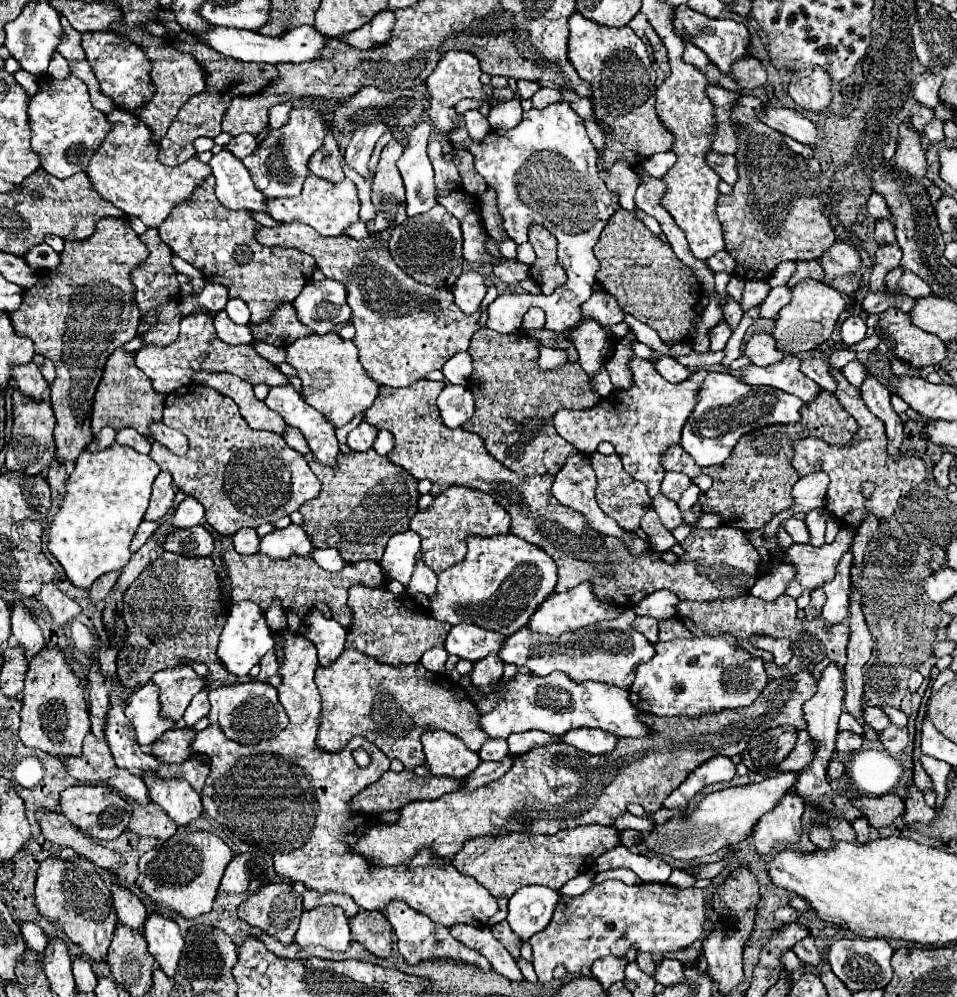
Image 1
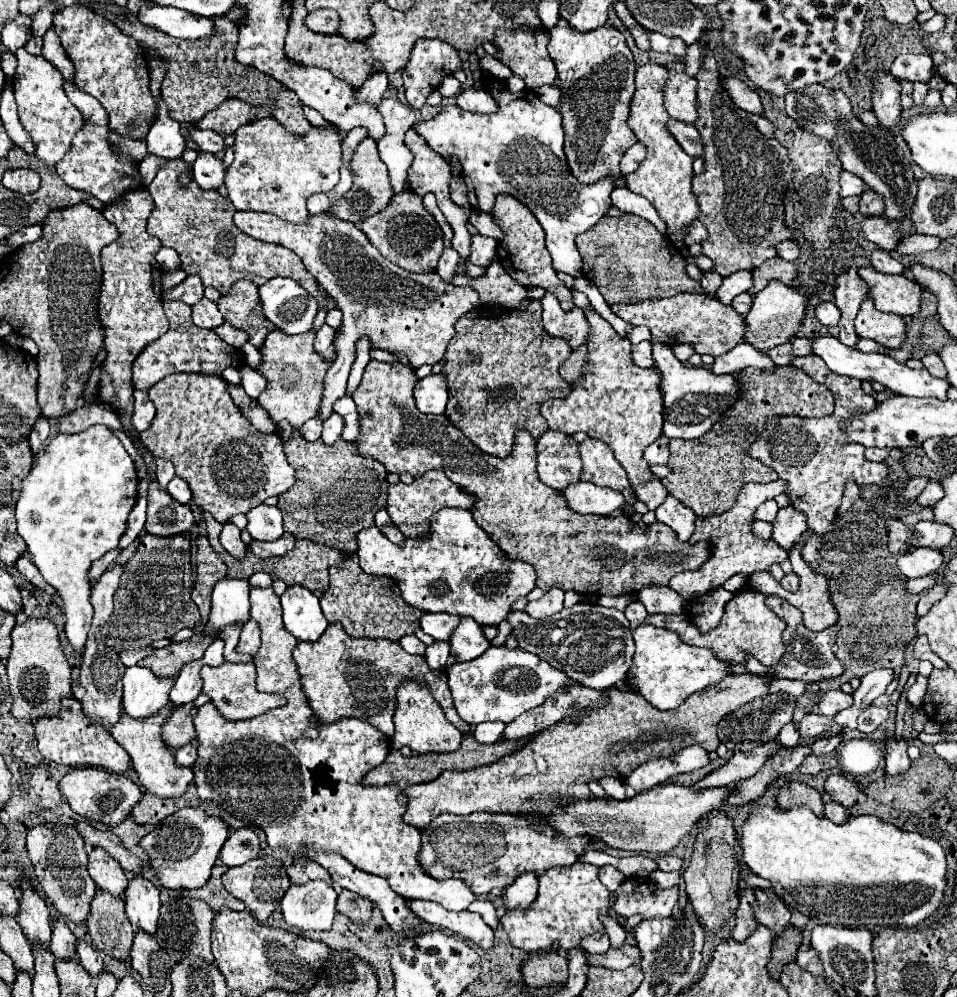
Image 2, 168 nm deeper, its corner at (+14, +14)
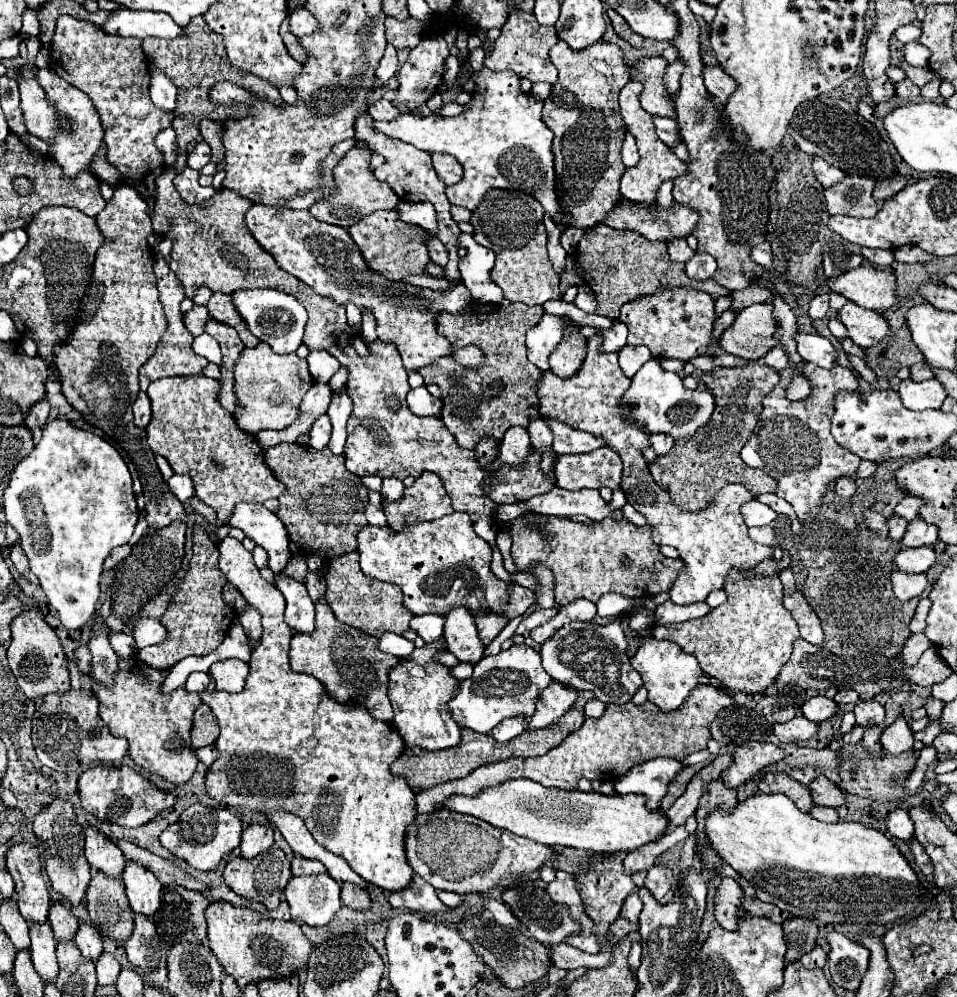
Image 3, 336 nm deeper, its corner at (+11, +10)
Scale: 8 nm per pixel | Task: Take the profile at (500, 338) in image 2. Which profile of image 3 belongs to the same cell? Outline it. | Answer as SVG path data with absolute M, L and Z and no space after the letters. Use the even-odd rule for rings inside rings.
M471 303L459 313L439 313L439 317L435 317L437 331L451 341L453 349L477 345L485 353L485 365L481 369L461 367L453 361L453 355L447 355L437 363L419 369L425 385L437 383L441 387L441 419L461 447L475 449L483 437L495 437L495 441L501 441L509 427L527 427L531 421L541 417L537 385L545 371L539 371L537 365L527 361L525 333L541 319L543 313L545 311L541 305L531 307L523 303L511 303L509 307L499 307L487 303Z

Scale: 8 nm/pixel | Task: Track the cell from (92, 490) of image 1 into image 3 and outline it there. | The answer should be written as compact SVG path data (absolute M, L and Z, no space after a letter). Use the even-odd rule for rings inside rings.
M63 419L51 421L41 429L41 439L19 465L13 469L9 487L5 489L5 517L19 533L21 547L29 557L31 571L37 575L49 605L59 611L63 627L69 631L81 629L95 617L99 599L99 579L105 557L119 545L129 543L133 527L139 519L139 509L133 493L131 473L119 455L103 437L79 429Z

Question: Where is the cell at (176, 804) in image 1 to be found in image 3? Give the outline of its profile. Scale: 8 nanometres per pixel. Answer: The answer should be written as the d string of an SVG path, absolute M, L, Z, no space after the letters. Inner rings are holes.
M137 655L127 659L119 657L119 675L111 689L93 685L93 691L99 699L99 717L107 723L109 731L115 737L125 737L129 741L129 755L135 765L163 777L173 785L187 783L197 767L197 757L191 749L191 721L193 711L201 705L197 693L187 693L183 687L175 689L169 695L159 693L159 685L167 671L151 669Z

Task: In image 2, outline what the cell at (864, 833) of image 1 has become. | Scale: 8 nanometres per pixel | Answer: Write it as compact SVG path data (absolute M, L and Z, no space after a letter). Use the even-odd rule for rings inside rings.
M828 801L824 805L824 817L834 821L834 823L844 823L846 821L846 809L834 801Z

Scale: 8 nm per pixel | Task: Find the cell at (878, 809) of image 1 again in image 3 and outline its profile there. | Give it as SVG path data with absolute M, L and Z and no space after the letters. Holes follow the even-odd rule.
M817 777L811 785L811 795L815 805L825 805L825 807L841 807L845 803L845 793L827 777Z

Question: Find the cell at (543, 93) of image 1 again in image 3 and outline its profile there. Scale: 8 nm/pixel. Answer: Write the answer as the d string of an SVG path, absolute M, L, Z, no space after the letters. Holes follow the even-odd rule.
M511 11L507 23L501 29L501 35L495 41L493 53L487 55L485 67L491 71L513 71L521 79L529 79L531 83L555 83L557 81L557 69L549 59L549 49L557 43L557 35L553 27L539 25L535 21L533 13L525 11Z

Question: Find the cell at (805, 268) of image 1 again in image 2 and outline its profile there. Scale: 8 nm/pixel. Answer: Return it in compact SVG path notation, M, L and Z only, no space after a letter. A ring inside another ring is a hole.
M774 257L770 261L764 261L760 267L752 271L754 285L748 289L750 295L756 295L760 289L764 289L770 281L780 281L784 285L790 285L790 281L796 277L794 263L780 261L780 257Z

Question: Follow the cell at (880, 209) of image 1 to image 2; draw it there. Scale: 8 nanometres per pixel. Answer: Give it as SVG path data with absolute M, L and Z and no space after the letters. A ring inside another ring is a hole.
M842 171L840 173L840 197L850 197L850 195L862 195L866 191L866 185L852 173Z

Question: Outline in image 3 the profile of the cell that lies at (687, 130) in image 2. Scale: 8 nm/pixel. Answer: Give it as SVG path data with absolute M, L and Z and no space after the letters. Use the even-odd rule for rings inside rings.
M653 117L653 123L655 123L655 129L657 129L657 137L669 145L669 147L677 147L681 143L681 137L679 137L679 123L675 119L669 119L669 117Z

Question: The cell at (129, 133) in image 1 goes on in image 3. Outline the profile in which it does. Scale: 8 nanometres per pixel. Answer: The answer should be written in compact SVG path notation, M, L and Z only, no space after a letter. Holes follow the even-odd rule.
M39 69L37 81L47 91L49 101L59 109L59 115L63 121L63 133L61 133L61 137L55 139L53 145L49 145L49 155L61 165L63 173L69 179L73 179L81 171L91 173L91 161L103 143L103 127L101 127L99 113L95 109L93 101L83 91L79 91L73 85L69 85L67 81L63 81L51 69Z

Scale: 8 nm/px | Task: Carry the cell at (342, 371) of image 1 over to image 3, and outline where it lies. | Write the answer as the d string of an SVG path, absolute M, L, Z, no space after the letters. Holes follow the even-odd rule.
M259 343L253 349L245 349L235 363L235 393L241 401L241 409L235 413L239 429L245 433L257 435L261 429L285 429L299 417L299 405L303 395L315 385L313 375L309 373L307 359L297 353L279 355L271 345Z

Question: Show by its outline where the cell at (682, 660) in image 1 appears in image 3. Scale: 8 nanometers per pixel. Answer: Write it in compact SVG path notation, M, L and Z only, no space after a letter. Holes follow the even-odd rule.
M655 637L641 639L641 645L633 655L631 665L635 667L637 673L641 673L643 687L649 691L649 701L663 711L679 709L681 703L689 697L689 693L699 685L699 677L705 675L693 655L681 651L673 641L655 639Z

